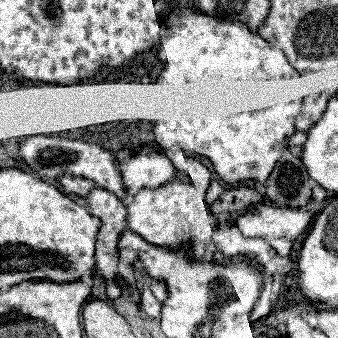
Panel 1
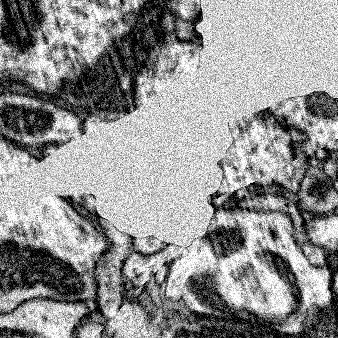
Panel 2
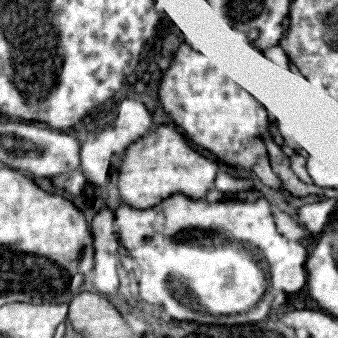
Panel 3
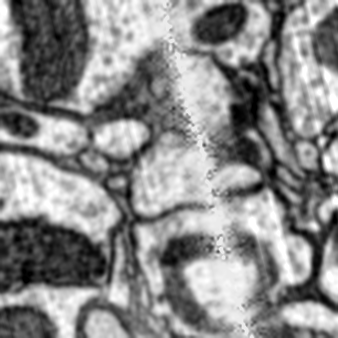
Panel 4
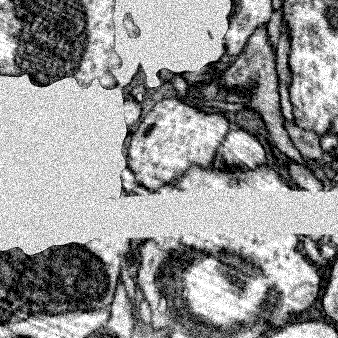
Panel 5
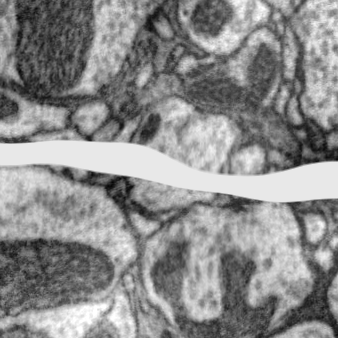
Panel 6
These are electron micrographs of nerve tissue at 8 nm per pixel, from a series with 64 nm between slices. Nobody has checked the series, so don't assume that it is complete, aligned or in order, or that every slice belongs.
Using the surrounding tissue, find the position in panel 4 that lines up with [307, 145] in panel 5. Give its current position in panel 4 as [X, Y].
[306, 154]

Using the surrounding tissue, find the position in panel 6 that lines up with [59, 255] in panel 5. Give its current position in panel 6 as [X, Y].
[57, 258]

